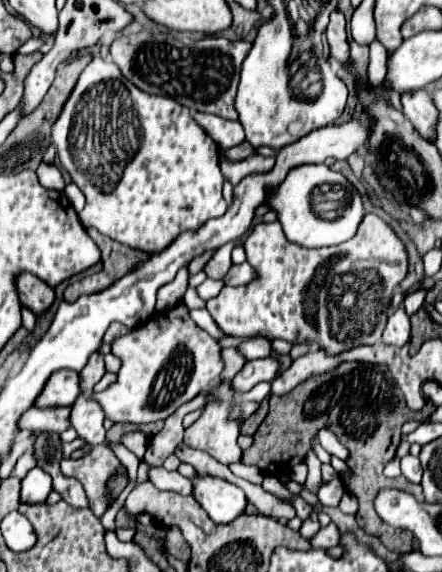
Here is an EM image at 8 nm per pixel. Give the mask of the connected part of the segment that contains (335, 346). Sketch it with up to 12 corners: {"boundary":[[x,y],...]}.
{"boundary":[[369,213],[337,247],[281,223],[245,239],[259,279],[207,301],[231,337],[375,345],[409,257]]}

